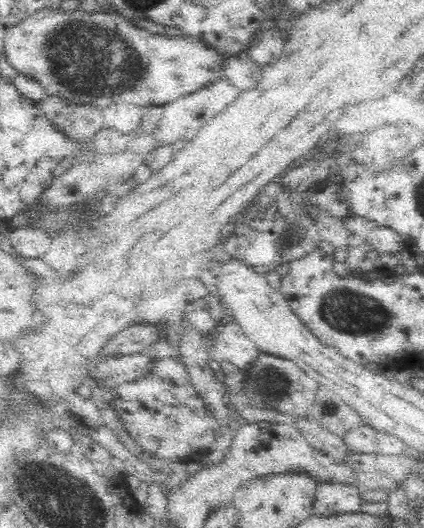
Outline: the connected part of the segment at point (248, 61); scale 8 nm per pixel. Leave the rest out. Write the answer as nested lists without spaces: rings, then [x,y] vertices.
[[[245,50],[239,51],[234,58],[230,58],[230,64],[226,64],[224,81],[232,83],[241,91],[254,90],[262,82],[262,68]]]

